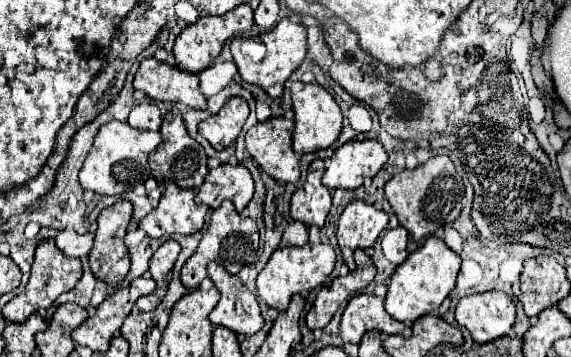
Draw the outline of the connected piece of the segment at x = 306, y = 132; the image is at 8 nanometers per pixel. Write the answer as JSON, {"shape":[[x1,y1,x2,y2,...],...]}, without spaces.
{"shape":[[296,81,290,87,292,91,292,103,294,103,294,151,304,155,310,151,318,151,318,149,326,149,330,147,336,137,340,135,342,129,342,109,340,105,334,101,334,97,320,85,320,83,302,83]]}

